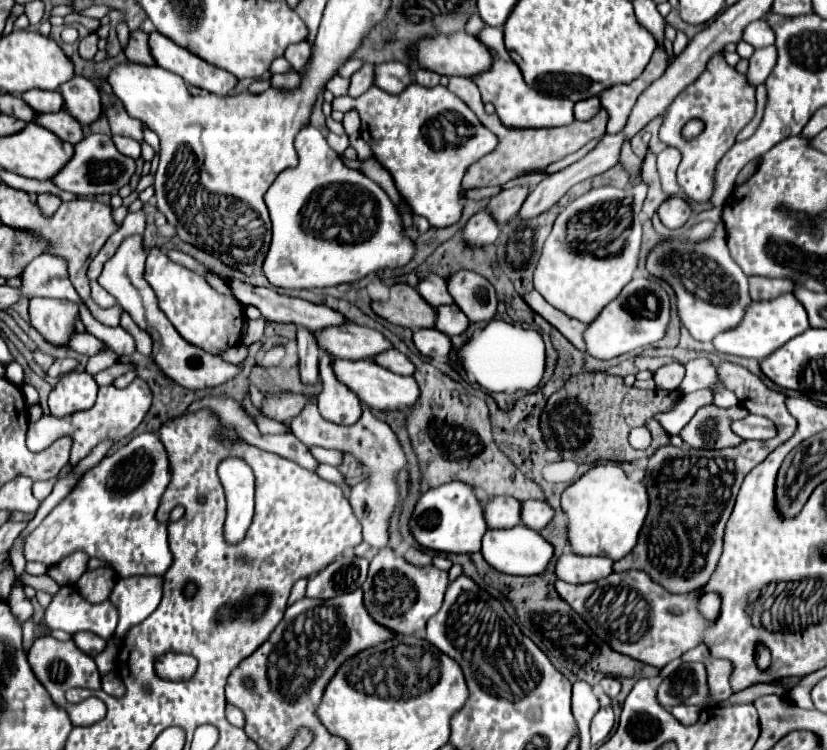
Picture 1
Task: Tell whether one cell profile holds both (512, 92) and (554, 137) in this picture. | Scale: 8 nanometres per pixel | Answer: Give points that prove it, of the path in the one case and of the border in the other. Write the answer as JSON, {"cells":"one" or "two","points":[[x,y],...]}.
{"cells":"two","points":[[495,113],[500,122],[502,122],[503,127],[520,130],[557,128],[567,126],[574,122],[575,119]]}

